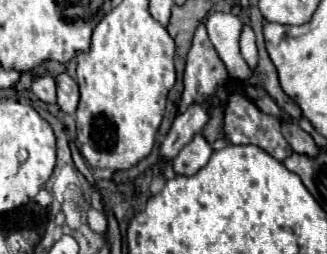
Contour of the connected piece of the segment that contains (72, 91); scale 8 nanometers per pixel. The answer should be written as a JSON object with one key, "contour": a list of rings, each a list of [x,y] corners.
{"contour":[[[60,73],[56,77],[56,91],[58,91],[58,99],[56,103],[60,105],[60,109],[64,113],[70,113],[74,115],[76,111],[76,105],[78,105],[78,85],[74,79],[70,79],[66,73]]]}

